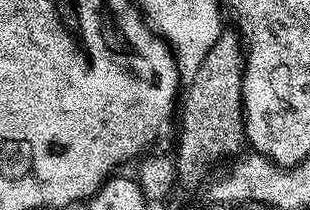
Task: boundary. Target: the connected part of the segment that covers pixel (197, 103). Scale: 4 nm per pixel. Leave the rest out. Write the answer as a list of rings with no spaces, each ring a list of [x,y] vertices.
[[[233,30],[222,31],[215,46],[207,50],[203,66],[199,66],[188,81],[189,89],[186,92],[184,89],[179,104],[181,137],[177,140],[175,176],[180,183],[181,180],[185,184],[197,184],[201,179],[204,181],[214,171],[213,164],[242,155],[247,144],[243,106],[244,73],[245,49],[240,35]]]

